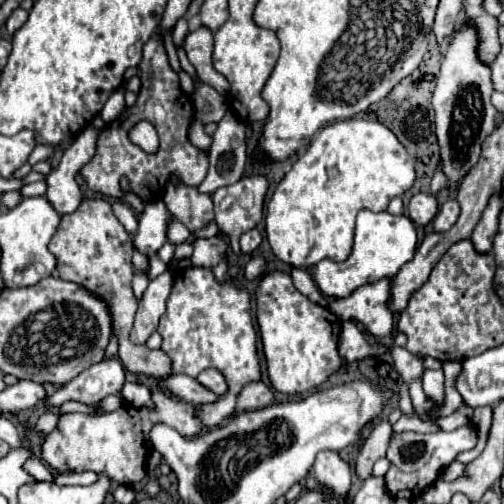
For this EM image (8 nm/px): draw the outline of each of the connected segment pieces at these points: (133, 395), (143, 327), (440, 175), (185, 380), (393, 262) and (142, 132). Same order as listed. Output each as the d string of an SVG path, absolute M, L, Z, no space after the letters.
M126 382L124 386L122 386L122 398L128 402L128 404L132 404L132 406L152 406L152 402L150 402L150 390L146 388L146 386L142 386L142 384L132 384L132 382Z
M170 268L150 282L148 290L140 300L136 320L130 330L132 344L144 344L148 336L158 328L158 320L166 312L166 302L170 298L172 286L174 286L174 274Z
M438 164L436 172L434 172L434 176L432 176L432 182L430 182L430 192L432 192L432 194L438 194L438 192L444 190L446 186L448 186L448 178L446 178L446 174L442 172L442 164Z
M172 374L166 380L162 380L162 386L168 388L176 398L190 402L194 406L206 404L206 402L216 402L220 396L202 386L196 378L186 376L186 374Z
M360 210L356 218L356 232L354 232L354 248L352 254L336 264L330 260L322 260L314 266L314 280L322 294L332 298L344 298L352 294L358 286L392 278L408 260L412 260L416 252L416 228L414 222L406 216L394 216L386 210L372 212L372 210Z
M138 122L128 132L128 138L130 138L132 144L140 146L148 154L152 154L152 152L158 150L158 134L156 134L152 122Z

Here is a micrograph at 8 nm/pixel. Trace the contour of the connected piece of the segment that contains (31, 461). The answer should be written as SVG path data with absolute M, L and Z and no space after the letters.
M30 456L30 458L24 462L24 470L26 470L32 478L36 478L36 480L52 480L50 470L48 470L38 458L34 458L34 456Z

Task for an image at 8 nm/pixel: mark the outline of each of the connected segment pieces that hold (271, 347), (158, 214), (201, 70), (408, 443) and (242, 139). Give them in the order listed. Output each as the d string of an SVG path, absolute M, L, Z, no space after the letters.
M272 270L268 272L256 288L256 320L260 326L260 336L264 344L264 354L268 362L268 376L276 392L302 394L322 382L326 382L334 372L340 370L342 358L338 356L338 336L340 318L328 308L322 308L302 296L288 272Z
M146 202L144 204L144 214L138 218L138 230L132 238L134 248L144 254L144 256L154 256L162 244L168 240L166 238L166 228L168 228L168 210L164 202Z
M200 26L194 32L188 32L188 36L184 38L184 50L188 54L190 64L196 70L196 80L212 86L218 94L226 96L230 90L230 84L212 66L212 44L214 44L212 32L206 26Z
M460 428L458 432L436 432L436 434L418 434L418 432L396 432L392 434L388 454L390 470L386 472L386 488L396 498L416 500L426 486L430 486L440 470L448 466L456 456L464 450L472 450L476 446L476 430L474 428Z
M226 112L226 116L218 122L218 130L214 132L214 142L210 148L210 168L204 182L198 186L198 192L212 194L214 190L234 184L242 178L246 164L246 126L244 122Z

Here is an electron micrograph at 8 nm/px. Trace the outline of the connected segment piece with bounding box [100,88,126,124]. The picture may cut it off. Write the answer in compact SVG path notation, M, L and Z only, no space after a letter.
M118 88L118 90L108 98L108 102L104 104L100 116L102 116L102 120L108 124L108 122L112 122L114 118L118 118L124 108L126 108L126 106L124 106L124 90Z

